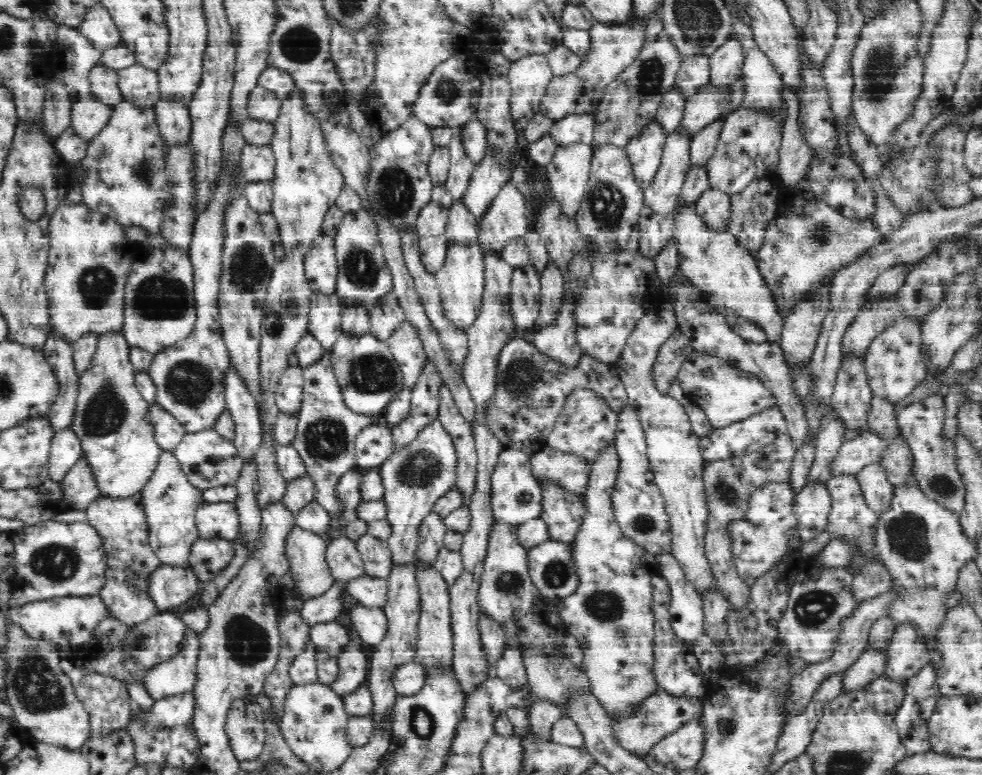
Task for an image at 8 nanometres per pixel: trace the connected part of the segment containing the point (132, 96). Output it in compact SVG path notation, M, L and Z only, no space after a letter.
M136 63L121 69L117 74L124 101L150 108L161 100L158 72L148 70Z

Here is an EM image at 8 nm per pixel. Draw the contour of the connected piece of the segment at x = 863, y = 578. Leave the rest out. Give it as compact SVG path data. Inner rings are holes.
M876 555L874 560L868 561L861 569L860 576L854 576L852 595L856 599L856 605L860 605L862 602L888 593L890 588L892 577L889 576L884 561Z

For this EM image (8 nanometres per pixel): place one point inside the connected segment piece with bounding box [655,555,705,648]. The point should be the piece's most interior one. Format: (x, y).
(687, 616)

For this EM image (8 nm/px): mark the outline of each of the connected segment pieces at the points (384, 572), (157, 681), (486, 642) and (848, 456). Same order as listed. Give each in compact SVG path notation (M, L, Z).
M364 534L356 544L364 562L365 573L388 579L394 565L387 542L370 534Z
M187 628L181 642L180 652L174 658L154 666L144 678L148 694L154 700L193 690L197 681L199 635L196 631Z
M484 614L479 615L479 629L481 632L481 643L486 655L486 663L490 665L490 673L488 678L496 677L495 665L498 660L505 654L506 635L500 624L497 624L495 620L491 620L489 616Z
M869 430L858 435L852 440L845 440L838 449L831 464L833 476L854 476L862 468L870 464L876 464L883 457L888 444L880 436Z

